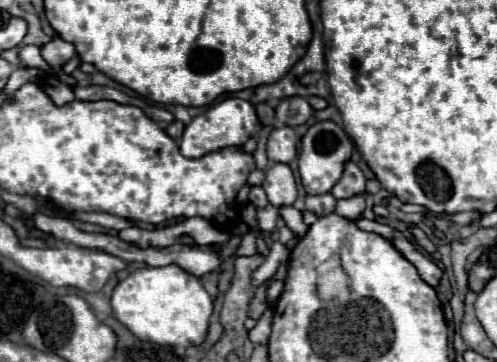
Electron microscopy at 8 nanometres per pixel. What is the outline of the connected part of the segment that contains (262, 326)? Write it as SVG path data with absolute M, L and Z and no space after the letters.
M267 309L267 311L259 317L257 325L249 331L249 339L251 339L253 343L257 343L257 345L267 345L269 333L271 333L271 319L273 319L273 311L271 311L271 309Z

